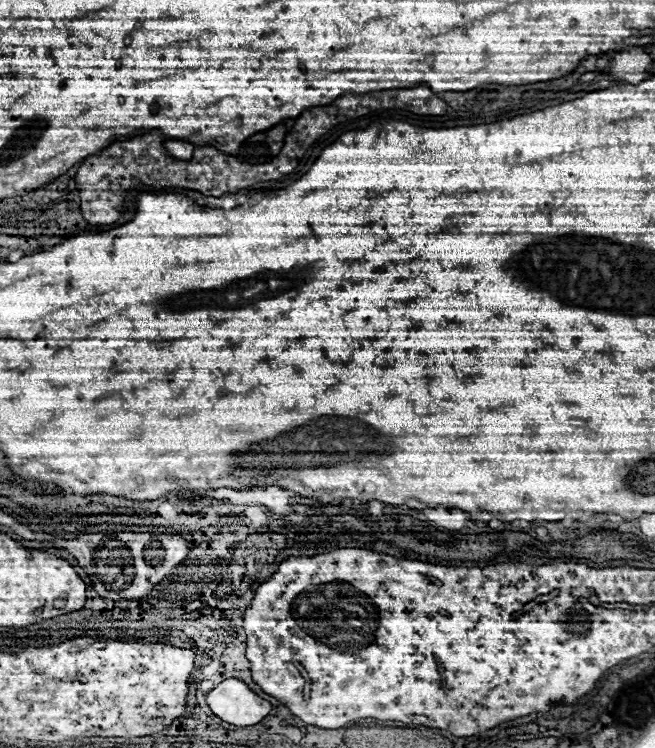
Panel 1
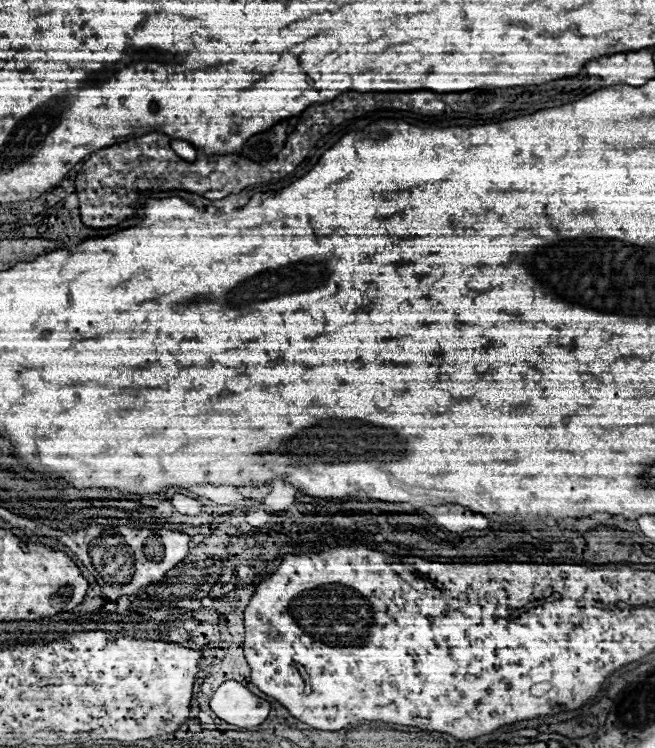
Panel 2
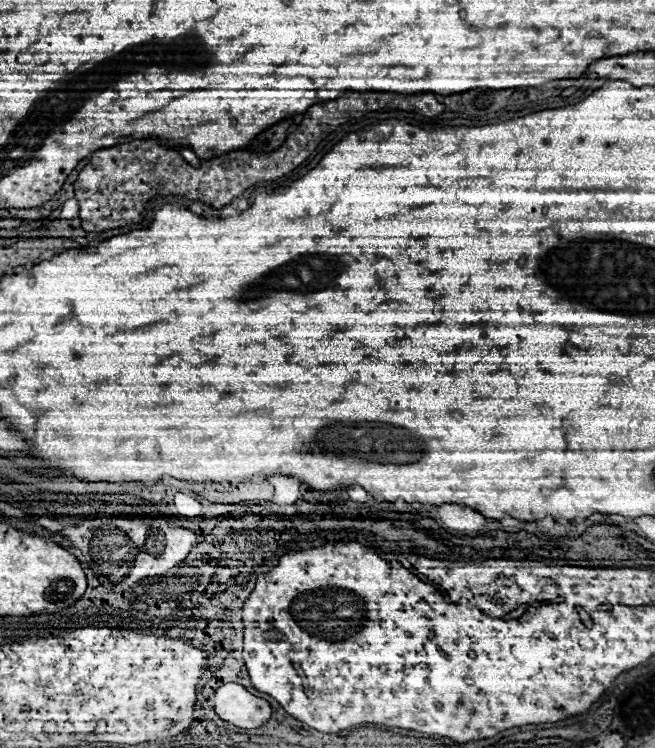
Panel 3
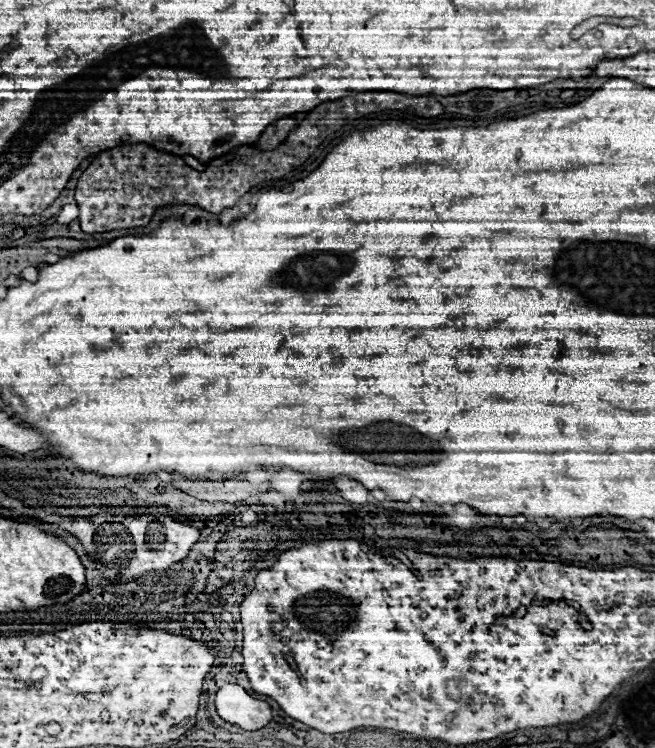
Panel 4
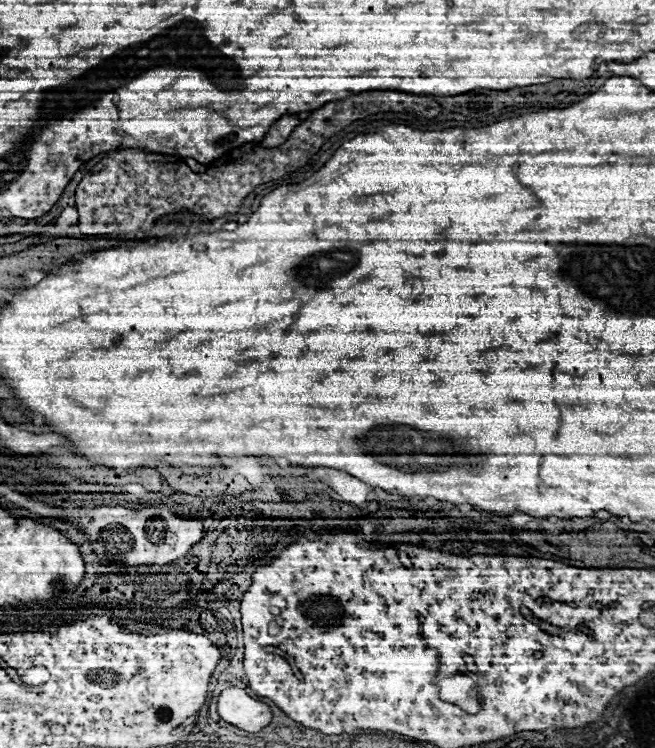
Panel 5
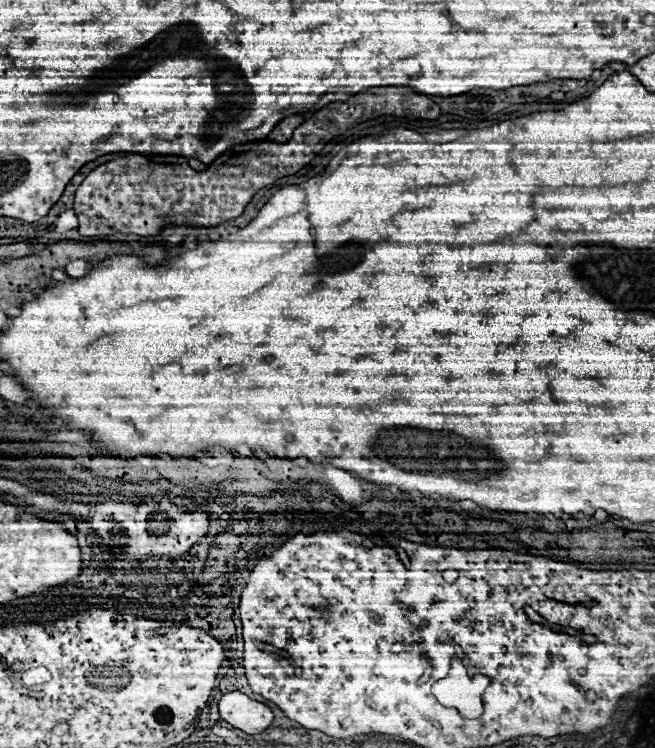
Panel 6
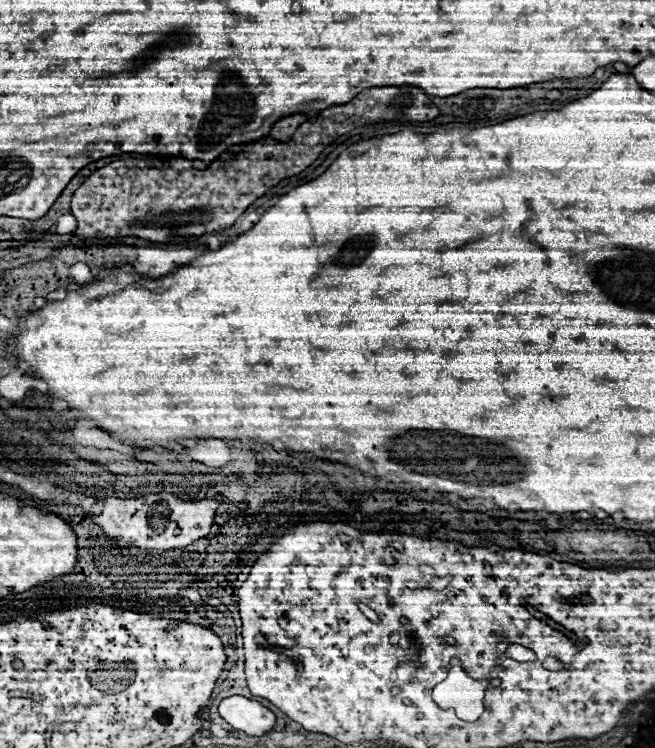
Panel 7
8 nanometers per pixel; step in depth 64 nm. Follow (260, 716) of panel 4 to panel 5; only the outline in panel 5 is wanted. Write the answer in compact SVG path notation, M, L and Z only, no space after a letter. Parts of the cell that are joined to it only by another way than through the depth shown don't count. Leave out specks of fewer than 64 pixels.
M226 688L218 698L218 714L232 726L246 732L260 732L272 722L270 706L250 698L242 688Z

